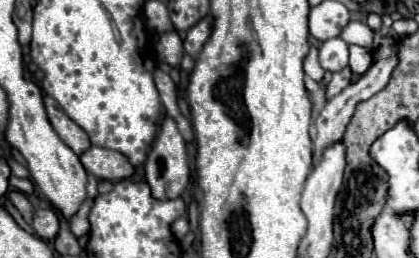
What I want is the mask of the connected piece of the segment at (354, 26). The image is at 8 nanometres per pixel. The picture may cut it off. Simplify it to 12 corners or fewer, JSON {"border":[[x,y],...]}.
{"border":[[350,21],[340,39],[372,47],[374,33],[366,23]]}

